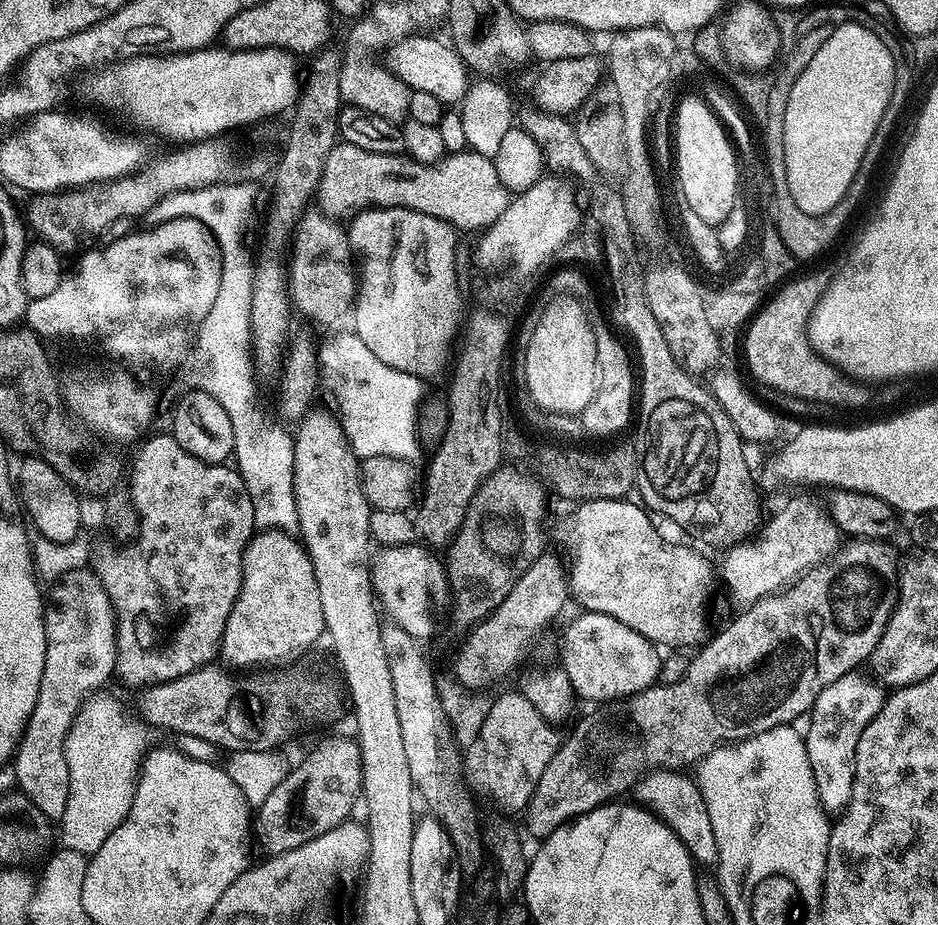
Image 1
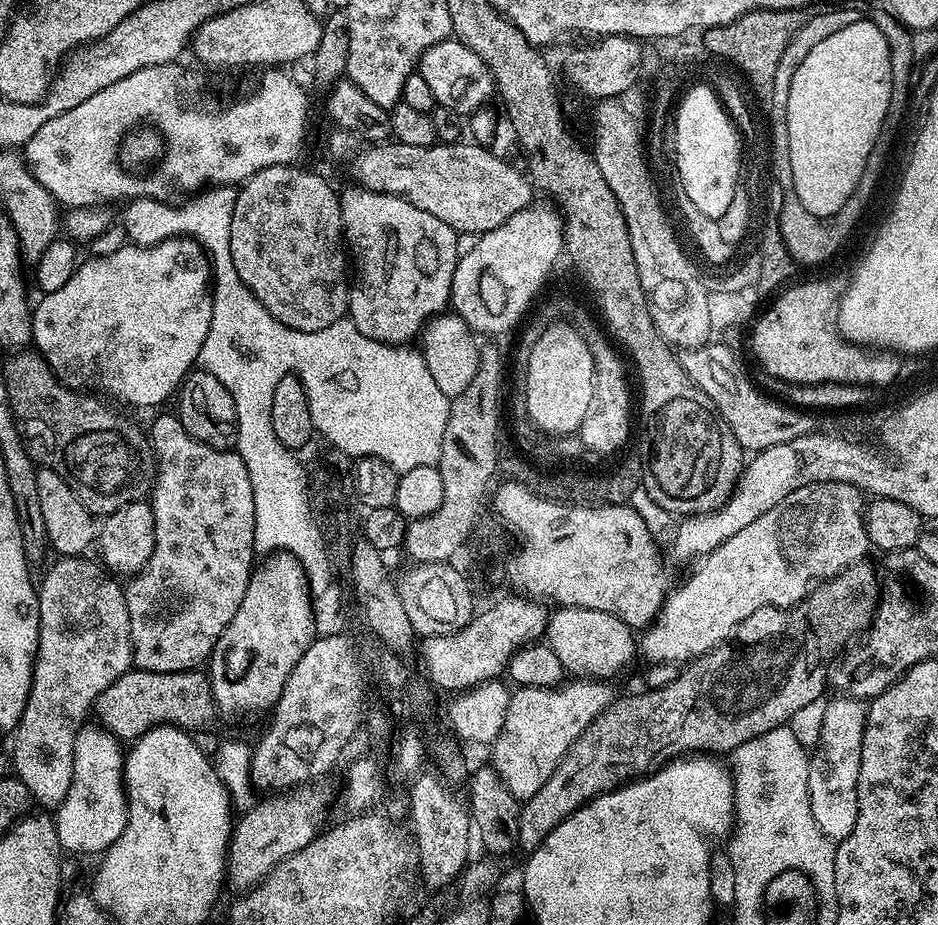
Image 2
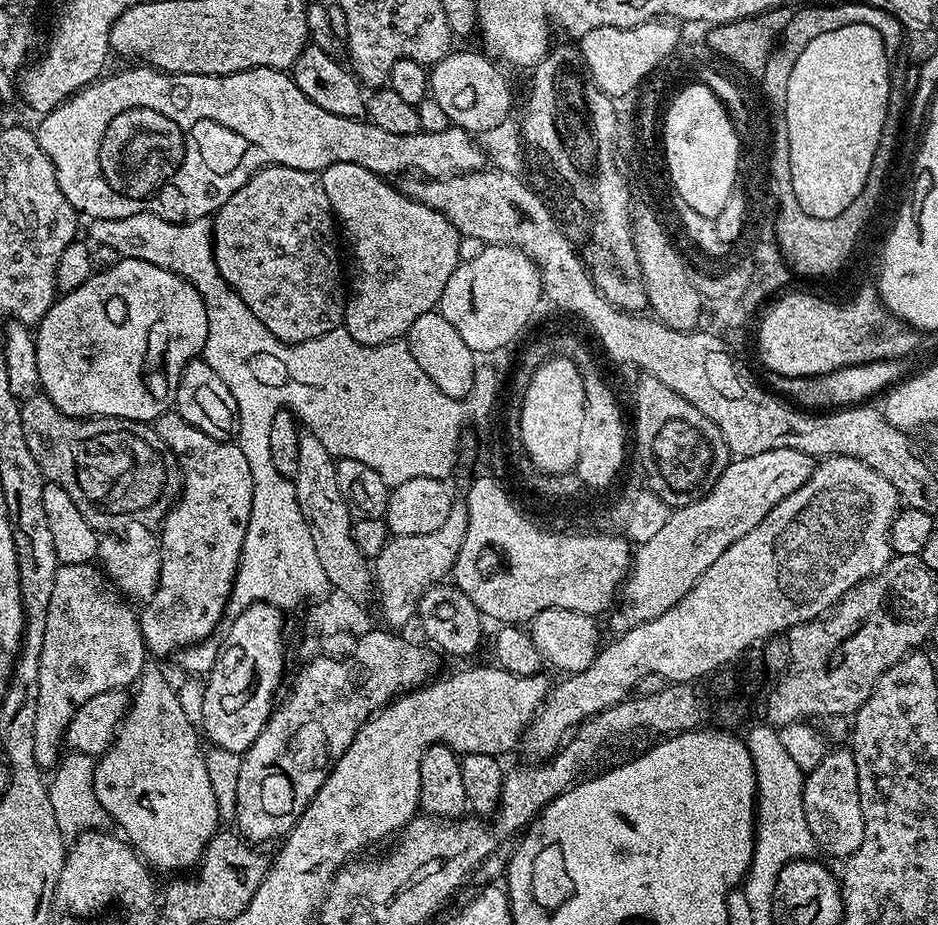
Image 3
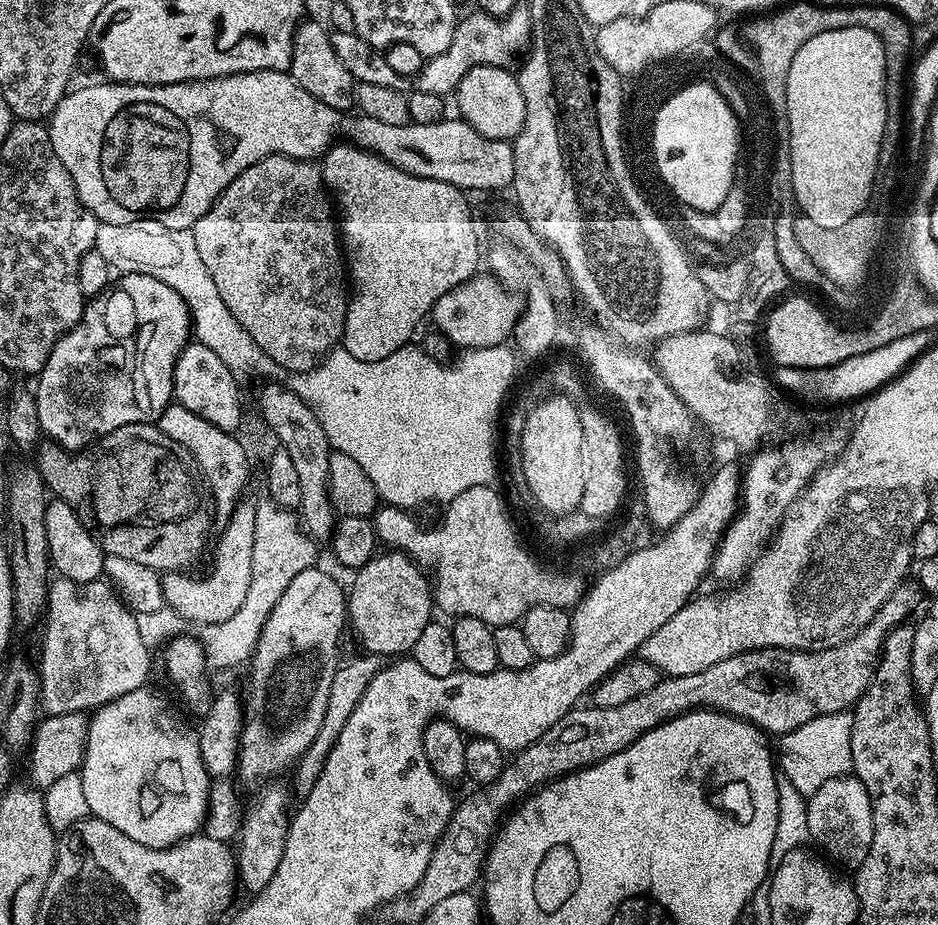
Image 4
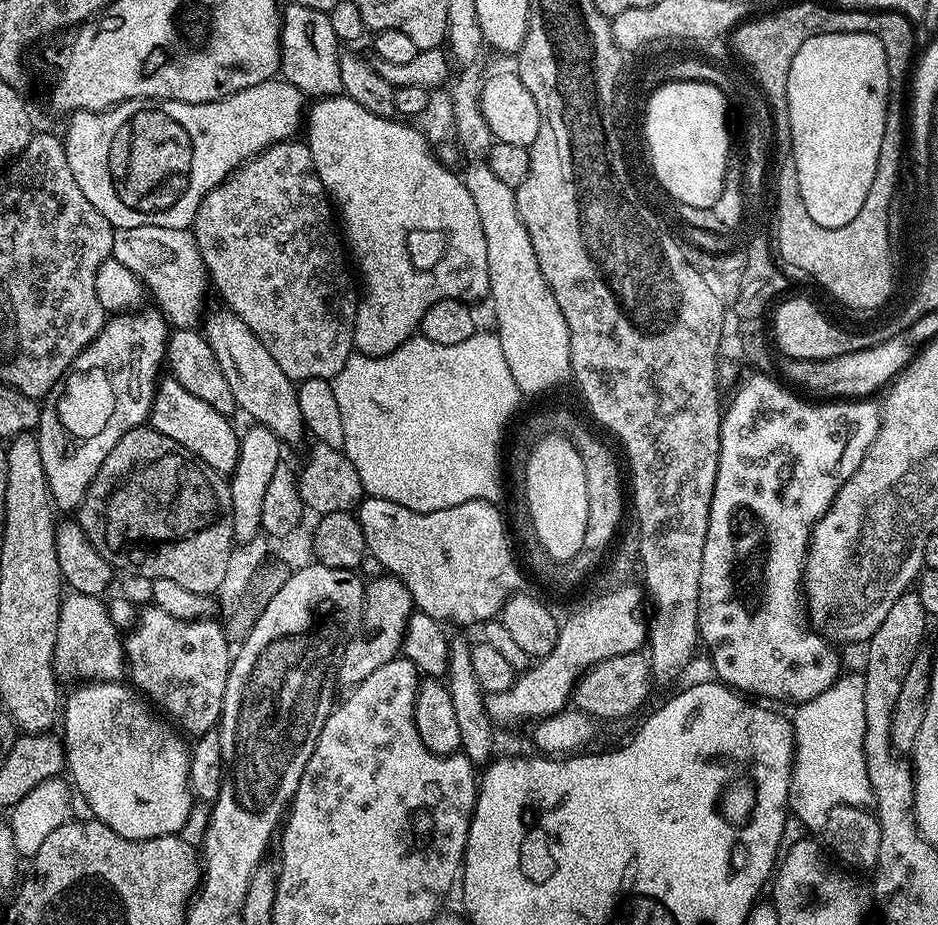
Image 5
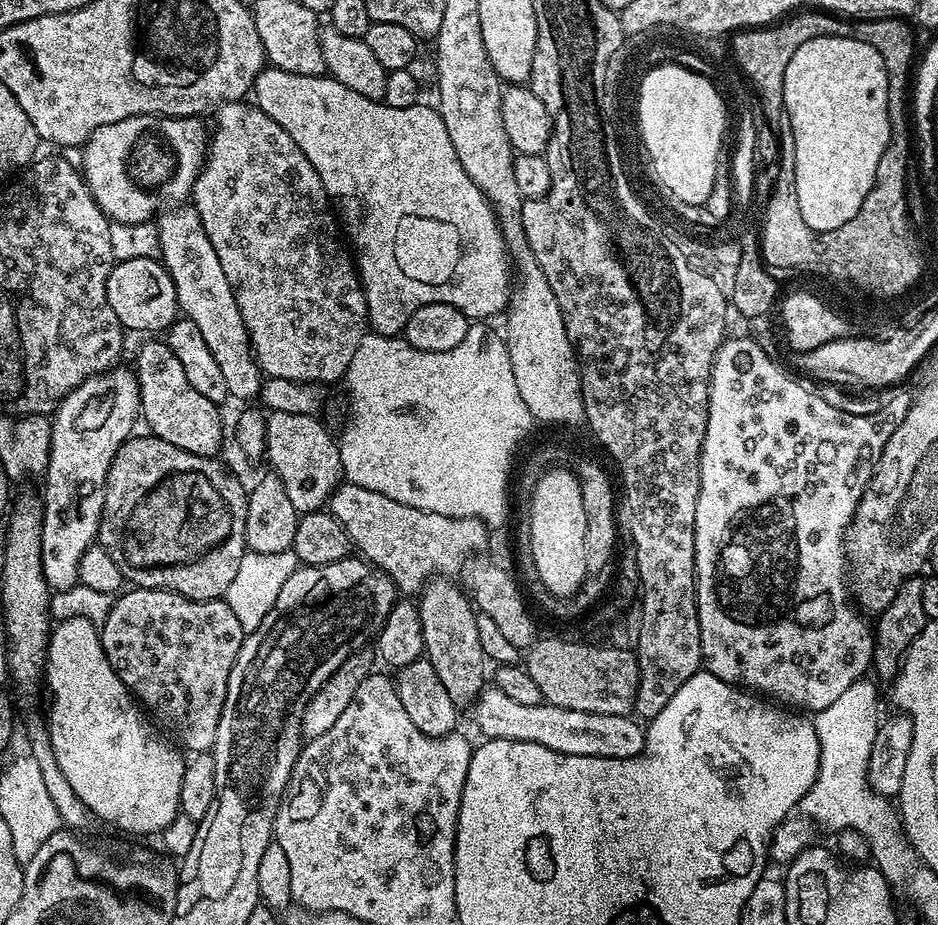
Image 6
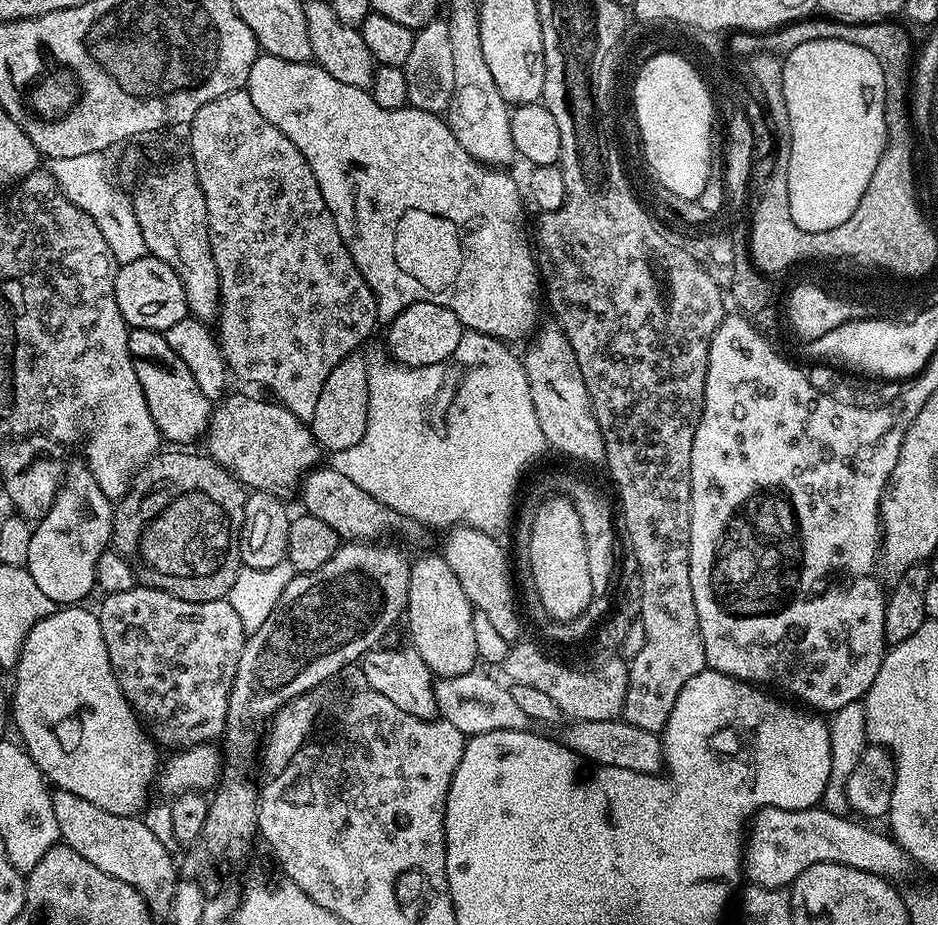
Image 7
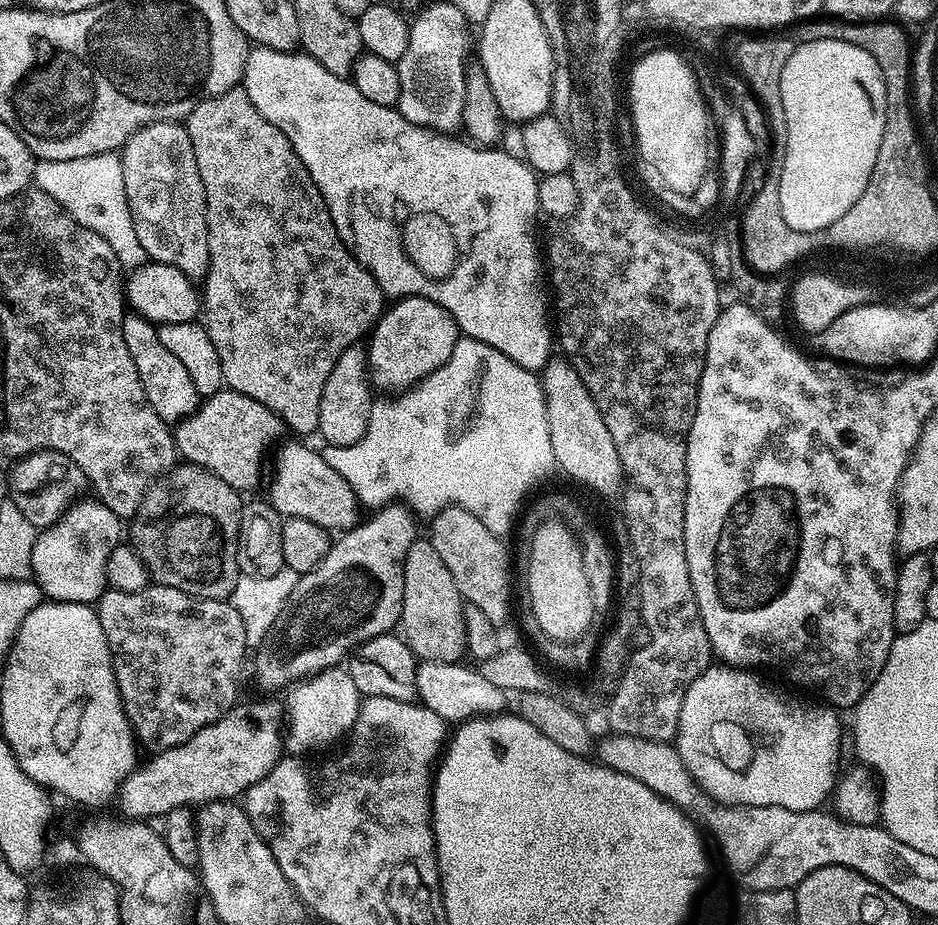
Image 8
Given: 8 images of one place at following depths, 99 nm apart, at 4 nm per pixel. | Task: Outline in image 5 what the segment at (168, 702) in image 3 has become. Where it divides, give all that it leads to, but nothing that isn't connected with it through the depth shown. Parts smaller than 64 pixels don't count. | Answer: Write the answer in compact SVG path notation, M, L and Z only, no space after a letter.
M102 680L84 682L73 688L76 689L69 696L67 693L62 704L64 759L67 775L78 796L80 791L81 798L88 803L92 811L89 813L127 840L177 835L194 805L192 787L188 781L192 757L189 745L184 745L185 737L167 719L157 715L149 701L127 683Z

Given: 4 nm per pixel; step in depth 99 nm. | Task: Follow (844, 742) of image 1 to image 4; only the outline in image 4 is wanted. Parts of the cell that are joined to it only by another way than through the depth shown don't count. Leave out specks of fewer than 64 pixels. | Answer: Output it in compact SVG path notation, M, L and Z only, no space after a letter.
M845 774L830 778L830 782L822 782L816 793L807 797L808 834L830 856L837 865L859 867L869 853L870 843L874 838L874 818L870 806L870 794L866 794L866 786L854 774Z

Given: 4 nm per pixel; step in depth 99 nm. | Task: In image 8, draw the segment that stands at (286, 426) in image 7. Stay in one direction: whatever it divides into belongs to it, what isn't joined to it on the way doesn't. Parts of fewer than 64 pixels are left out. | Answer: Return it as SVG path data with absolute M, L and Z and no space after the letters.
M231 390L207 397L200 407L179 421L174 428L176 451L187 463L213 472L241 494L247 494L260 480L264 447L282 432L280 419L254 398Z

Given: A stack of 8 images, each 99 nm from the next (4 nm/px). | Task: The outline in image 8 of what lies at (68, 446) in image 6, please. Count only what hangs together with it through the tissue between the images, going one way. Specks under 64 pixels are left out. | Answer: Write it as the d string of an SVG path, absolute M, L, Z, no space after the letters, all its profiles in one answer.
M99 502L84 503L73 505L59 523L43 529L33 548L32 576L40 582L48 580L47 595L61 604L95 605L108 588L106 564L110 554L122 543L121 517Z

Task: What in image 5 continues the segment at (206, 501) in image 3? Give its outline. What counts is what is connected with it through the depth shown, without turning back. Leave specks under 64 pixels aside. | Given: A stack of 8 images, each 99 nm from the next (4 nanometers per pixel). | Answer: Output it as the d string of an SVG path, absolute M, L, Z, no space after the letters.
M164 378L156 385L156 393L152 399L150 426L156 432L166 434L166 438L174 438L186 449L194 452L202 462L206 462L214 470L222 474L230 474L238 462L239 444L241 437L232 429L232 424L225 413L214 410L214 406L202 402L202 398L194 398L182 382Z

